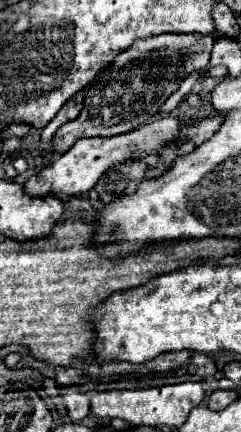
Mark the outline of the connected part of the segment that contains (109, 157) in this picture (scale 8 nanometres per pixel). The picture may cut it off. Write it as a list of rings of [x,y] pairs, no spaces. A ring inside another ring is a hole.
[[[221,113],[217,117],[199,117],[187,127],[181,125],[181,121],[175,117],[165,117],[165,119],[157,119],[149,125],[143,125],[135,131],[129,131],[127,135],[115,135],[111,139],[79,139],[57,161],[53,161],[49,167],[45,167],[39,175],[31,177],[25,183],[25,191],[31,195],[51,195],[51,193],[57,195],[57,193],[61,193],[65,197],[87,193],[95,187],[95,183],[101,179],[101,175],[109,167],[113,167],[115,163],[121,163],[121,161],[133,161],[133,155],[137,155],[137,153],[149,153],[153,149],[159,149],[165,143],[169,143],[169,147],[165,147],[161,153],[161,161],[165,161],[165,163],[171,163],[171,161],[175,161],[175,157],[183,157],[183,155],[191,153],[197,143],[203,143],[203,139],[209,139],[219,129],[219,123],[223,123]],[[181,135],[187,135],[189,139],[183,143],[183,147],[173,147],[171,145],[173,139],[177,139]]]

